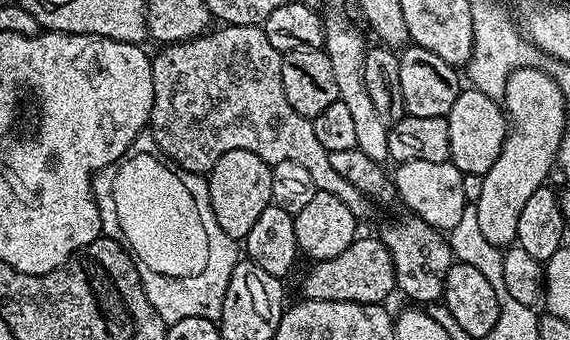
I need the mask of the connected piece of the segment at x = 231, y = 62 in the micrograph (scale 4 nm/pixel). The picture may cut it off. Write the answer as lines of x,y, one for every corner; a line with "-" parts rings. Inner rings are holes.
230,24
218,29
218,32
210,31
196,40
166,45
160,49
158,56
152,57
153,105
148,127
154,145
158,149
161,147
160,155
172,161
182,172
198,174
208,174
215,162
227,154
227,150
251,150
251,154
259,154
259,158
271,166
279,162
299,162
299,166
304,166
311,173
311,182
315,182
317,191
335,194
335,198
339,198
339,202
351,210
358,222
365,222
375,209
374,201
355,190
347,178
342,178
331,167
330,153
321,145
319,138
315,138
312,119
299,114
291,102
287,102
287,94
283,94
282,53
277,52
271,42
267,42
264,27

